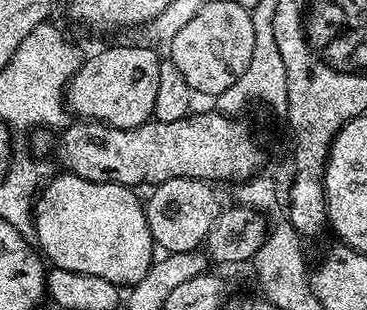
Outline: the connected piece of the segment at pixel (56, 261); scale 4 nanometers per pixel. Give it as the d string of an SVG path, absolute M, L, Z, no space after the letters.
M58 174L47 180L33 202L34 225L41 255L53 267L80 274L96 274L96 278L105 278L119 286L133 286L140 282L156 259L156 245L148 230L143 201L140 196L138 200L134 192L137 191L133 187L124 184L105 184L73 174Z

